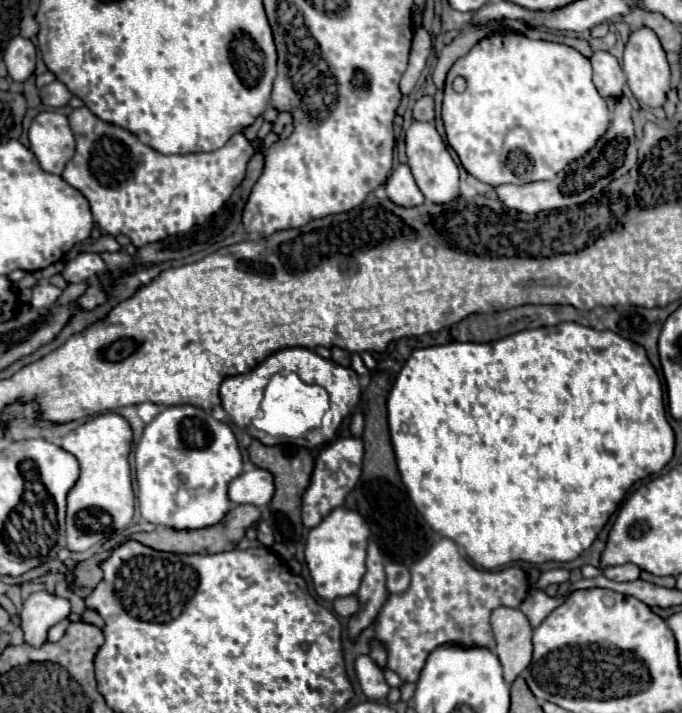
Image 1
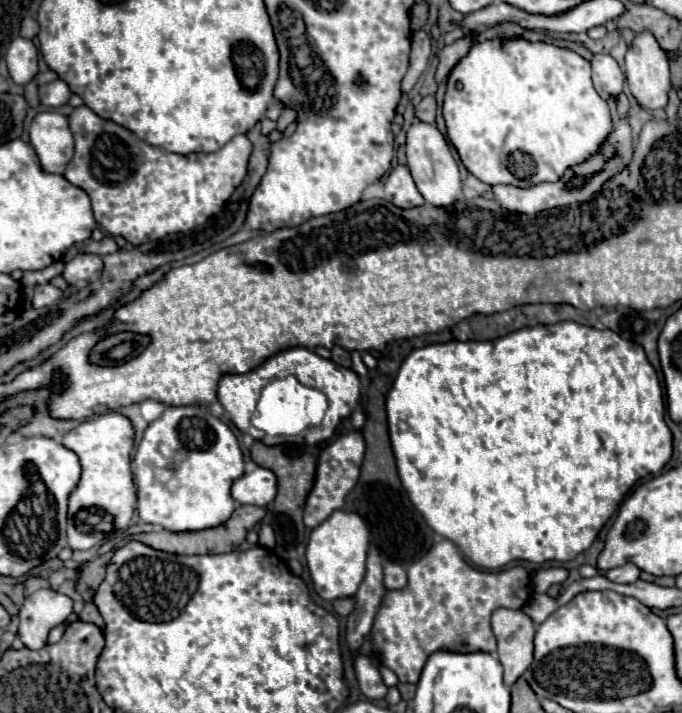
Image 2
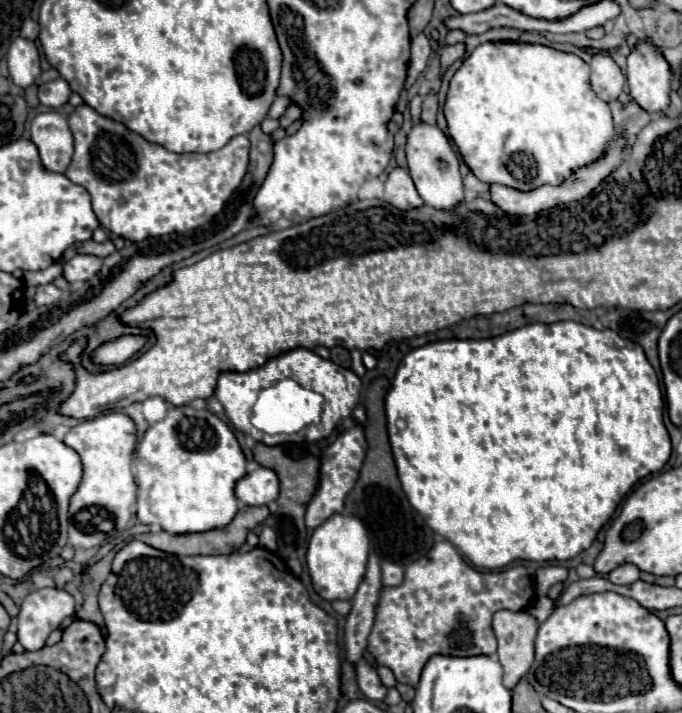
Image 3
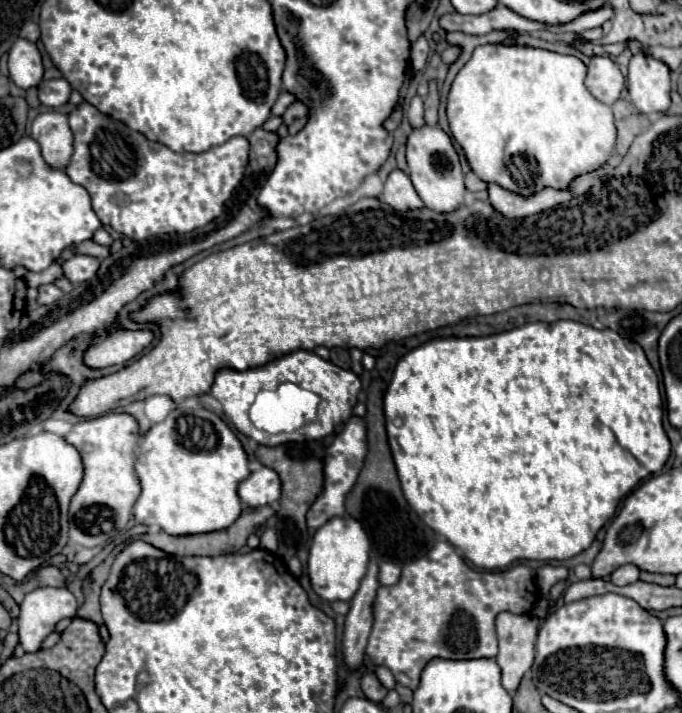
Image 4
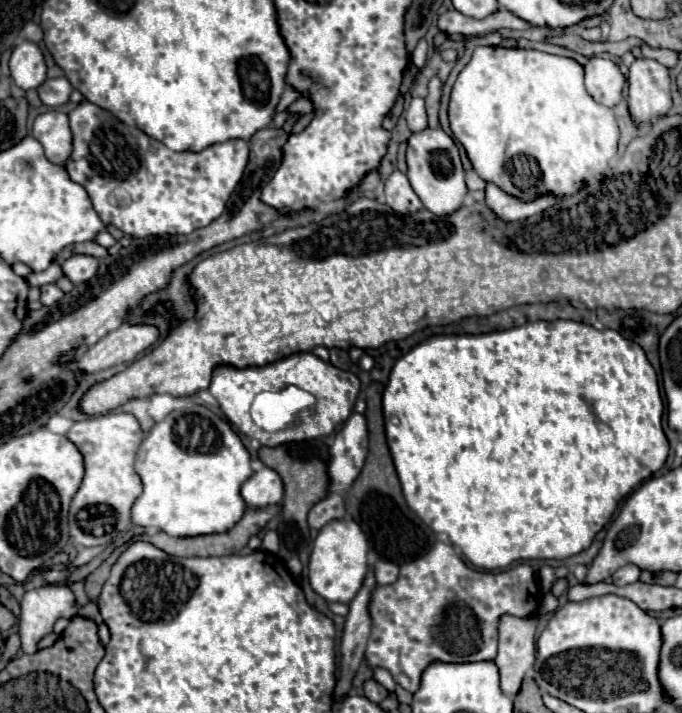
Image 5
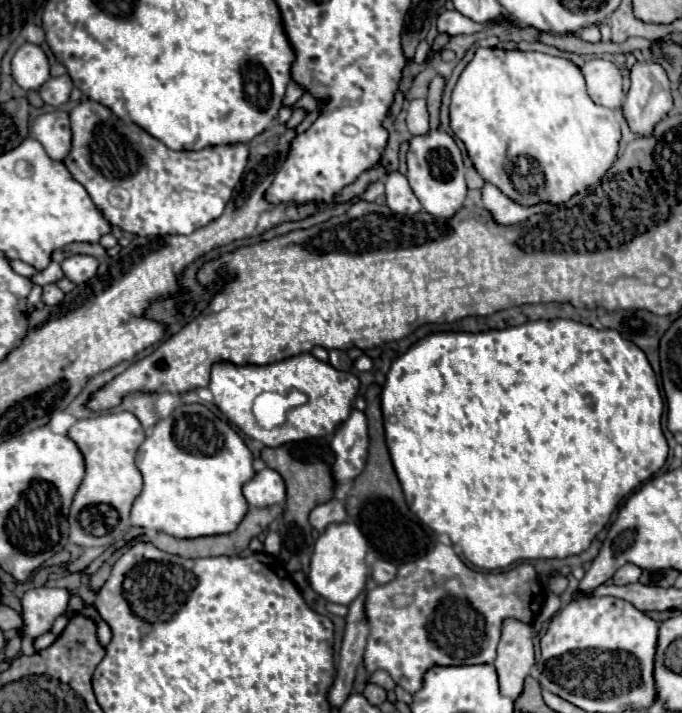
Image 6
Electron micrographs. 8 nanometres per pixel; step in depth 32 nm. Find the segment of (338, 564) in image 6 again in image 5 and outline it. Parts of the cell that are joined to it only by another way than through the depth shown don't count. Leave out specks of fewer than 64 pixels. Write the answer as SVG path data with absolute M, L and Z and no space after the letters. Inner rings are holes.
M334 520L326 524L314 540L314 550L310 554L310 584L316 594L320 594L328 602L342 602L348 604L364 584L368 572L368 540L360 526L354 520Z

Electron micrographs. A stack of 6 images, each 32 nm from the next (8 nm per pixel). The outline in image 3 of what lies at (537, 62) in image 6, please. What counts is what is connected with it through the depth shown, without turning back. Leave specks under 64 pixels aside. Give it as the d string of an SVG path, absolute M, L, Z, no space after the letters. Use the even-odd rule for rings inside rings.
M486 42L476 46L454 74L444 106L450 138L474 176L486 184L502 184L528 192L544 184L562 184L576 168L600 160L608 144L612 144L616 130L610 106L592 92L588 76L590 68L582 58L548 46L516 42Z

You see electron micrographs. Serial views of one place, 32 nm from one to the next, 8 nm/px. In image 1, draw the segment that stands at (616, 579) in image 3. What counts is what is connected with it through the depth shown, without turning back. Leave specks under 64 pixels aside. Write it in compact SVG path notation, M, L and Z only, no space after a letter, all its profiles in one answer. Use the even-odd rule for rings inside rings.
M622 564L622 566L610 566L602 570L606 578L616 582L632 582L640 576L640 568L636 564Z

